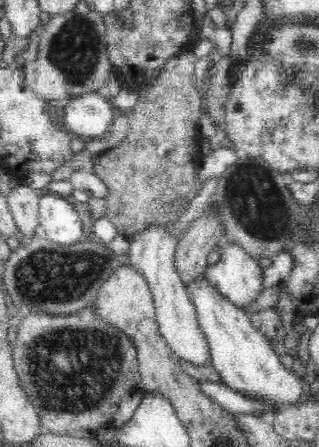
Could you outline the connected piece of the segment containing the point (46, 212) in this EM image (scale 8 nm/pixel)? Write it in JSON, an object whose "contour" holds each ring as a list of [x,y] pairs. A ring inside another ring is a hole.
{"contour":[[[40,192],[38,201],[38,214],[40,219],[40,232],[49,240],[60,246],[71,245],[82,240],[83,226],[77,210],[58,193],[47,195]]]}

